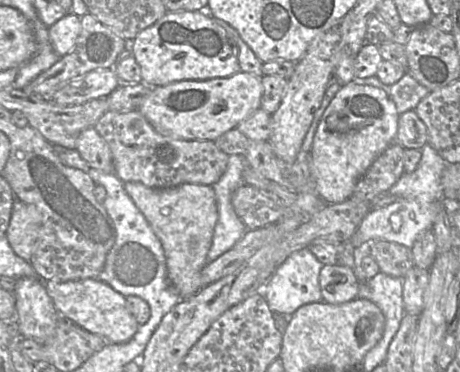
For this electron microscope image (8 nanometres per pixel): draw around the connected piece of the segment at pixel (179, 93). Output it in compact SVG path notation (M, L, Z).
M239 71L226 78L182 80L151 87L138 110L161 135L184 140L214 141L260 109L262 76Z

